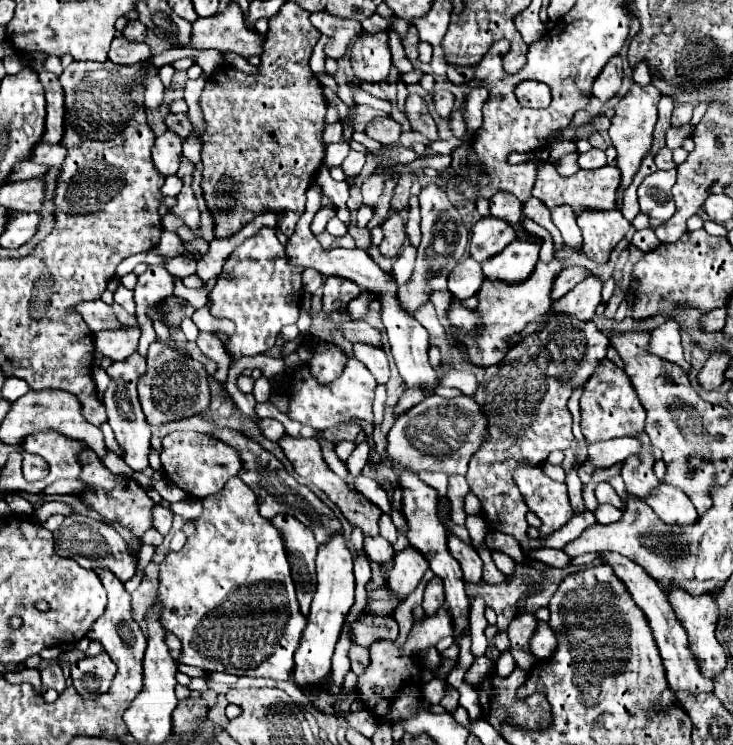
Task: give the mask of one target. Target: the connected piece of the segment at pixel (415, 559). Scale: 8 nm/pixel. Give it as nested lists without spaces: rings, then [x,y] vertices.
[[[405,547],[395,555],[387,585],[389,589],[397,591],[401,599],[405,599],[419,585],[425,571],[427,571],[427,563],[421,551],[415,551],[415,547]]]

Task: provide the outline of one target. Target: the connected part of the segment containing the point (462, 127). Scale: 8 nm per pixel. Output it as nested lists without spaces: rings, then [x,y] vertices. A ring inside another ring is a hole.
[[[462,108],[452,112],[450,129],[454,136],[459,139],[463,139],[466,135],[466,125],[462,116]]]

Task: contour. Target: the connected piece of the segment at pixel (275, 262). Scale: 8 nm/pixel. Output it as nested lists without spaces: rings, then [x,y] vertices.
[[[261,227],[253,237],[245,239],[229,257],[225,275],[219,277],[211,291],[211,315],[231,319],[237,329],[231,335],[229,353],[239,359],[243,355],[261,355],[275,345],[281,327],[297,323],[301,301],[303,267],[287,263],[285,247],[273,227]]]

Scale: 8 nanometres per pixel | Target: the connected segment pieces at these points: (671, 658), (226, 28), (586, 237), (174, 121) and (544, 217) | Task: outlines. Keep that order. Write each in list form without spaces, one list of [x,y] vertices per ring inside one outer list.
[[[611,551],[609,553],[601,553],[603,561],[607,565],[613,567],[617,579],[621,579],[621,583],[625,583],[627,591],[631,593],[633,601],[637,603],[637,607],[645,613],[647,621],[649,621],[649,627],[653,629],[653,637],[655,637],[655,643],[659,647],[659,653],[661,653],[661,659],[663,659],[663,667],[665,667],[665,675],[667,675],[667,683],[669,683],[669,689],[673,691],[673,697],[675,697],[675,705],[677,703],[677,691],[689,691],[691,695],[699,695],[699,693],[713,693],[713,681],[703,677],[699,673],[699,667],[697,667],[697,661],[693,657],[693,653],[687,649],[687,633],[685,629],[679,625],[665,593],[661,591],[661,587],[657,587],[657,581],[643,569],[639,567],[637,563],[633,563],[631,559],[623,557],[623,555],[613,555]]]
[[[231,1],[225,13],[197,19],[193,23],[193,39],[189,47],[233,51],[247,59],[251,55],[263,53],[263,37],[257,31],[245,27],[239,3]]]
[[[617,209],[581,211],[577,225],[583,231],[583,251],[599,263],[607,261],[611,249],[627,235],[631,227],[631,223],[621,213],[617,213]]]
[[[177,113],[177,115],[167,115],[165,117],[165,123],[167,123],[167,129],[175,131],[177,135],[181,135],[181,139],[185,139],[191,131],[191,123],[187,119],[187,115],[183,113]]]
[[[531,197],[525,202],[523,204],[523,213],[550,233],[556,249],[563,244],[563,238],[560,231],[552,222],[549,209],[539,199]]]

